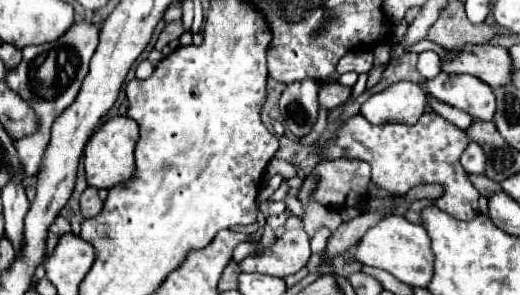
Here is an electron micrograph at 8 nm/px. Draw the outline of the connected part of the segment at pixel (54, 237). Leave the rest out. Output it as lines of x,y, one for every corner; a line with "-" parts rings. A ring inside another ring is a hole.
58,216
56,220
54,220
54,224
50,226
50,232
48,232
48,254
54,250
54,246
56,246
56,242
58,242
58,238
62,236
62,234
66,234
66,232
72,232
70,230
70,222
66,220
66,218
62,218
62,216

